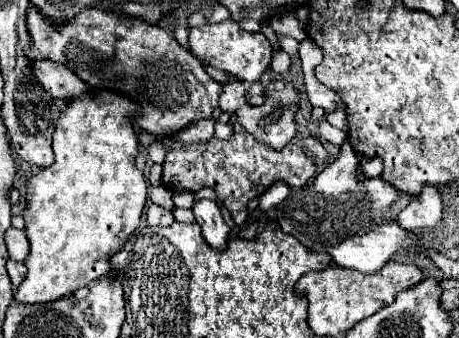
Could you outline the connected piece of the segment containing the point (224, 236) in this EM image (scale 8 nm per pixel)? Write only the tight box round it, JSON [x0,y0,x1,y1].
[193,201,231,251]

